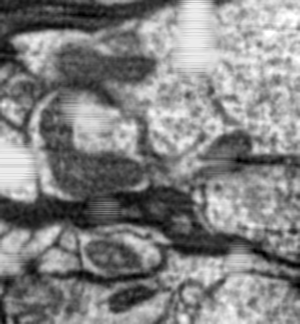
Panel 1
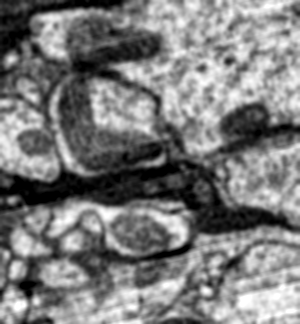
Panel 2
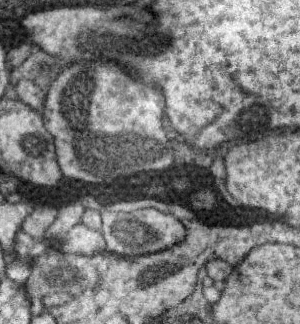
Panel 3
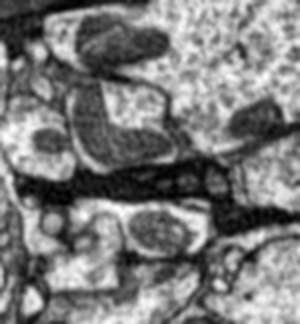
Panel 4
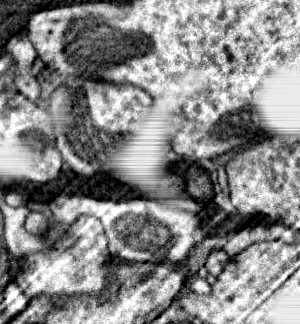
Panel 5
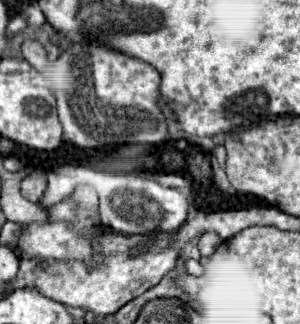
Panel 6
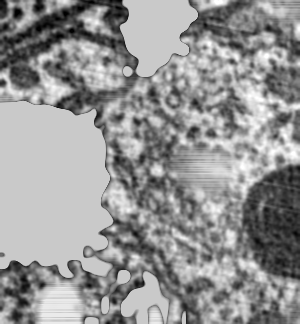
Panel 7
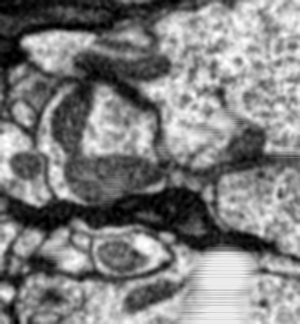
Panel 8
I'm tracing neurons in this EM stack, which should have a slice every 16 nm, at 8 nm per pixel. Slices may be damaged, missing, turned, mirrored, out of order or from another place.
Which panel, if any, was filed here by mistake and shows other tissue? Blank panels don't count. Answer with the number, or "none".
7

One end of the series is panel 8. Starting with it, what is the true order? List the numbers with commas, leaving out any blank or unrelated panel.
8, 3, 1, 2, 6, 4, 5

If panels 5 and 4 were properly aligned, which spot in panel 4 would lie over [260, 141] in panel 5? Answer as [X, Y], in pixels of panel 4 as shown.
[275, 137]

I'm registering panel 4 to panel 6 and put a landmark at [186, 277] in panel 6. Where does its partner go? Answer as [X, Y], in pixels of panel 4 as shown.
[214, 297]

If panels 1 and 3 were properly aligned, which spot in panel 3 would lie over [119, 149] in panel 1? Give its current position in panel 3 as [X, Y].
[138, 126]

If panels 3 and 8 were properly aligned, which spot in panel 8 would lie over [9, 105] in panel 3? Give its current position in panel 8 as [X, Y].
[2, 124]

